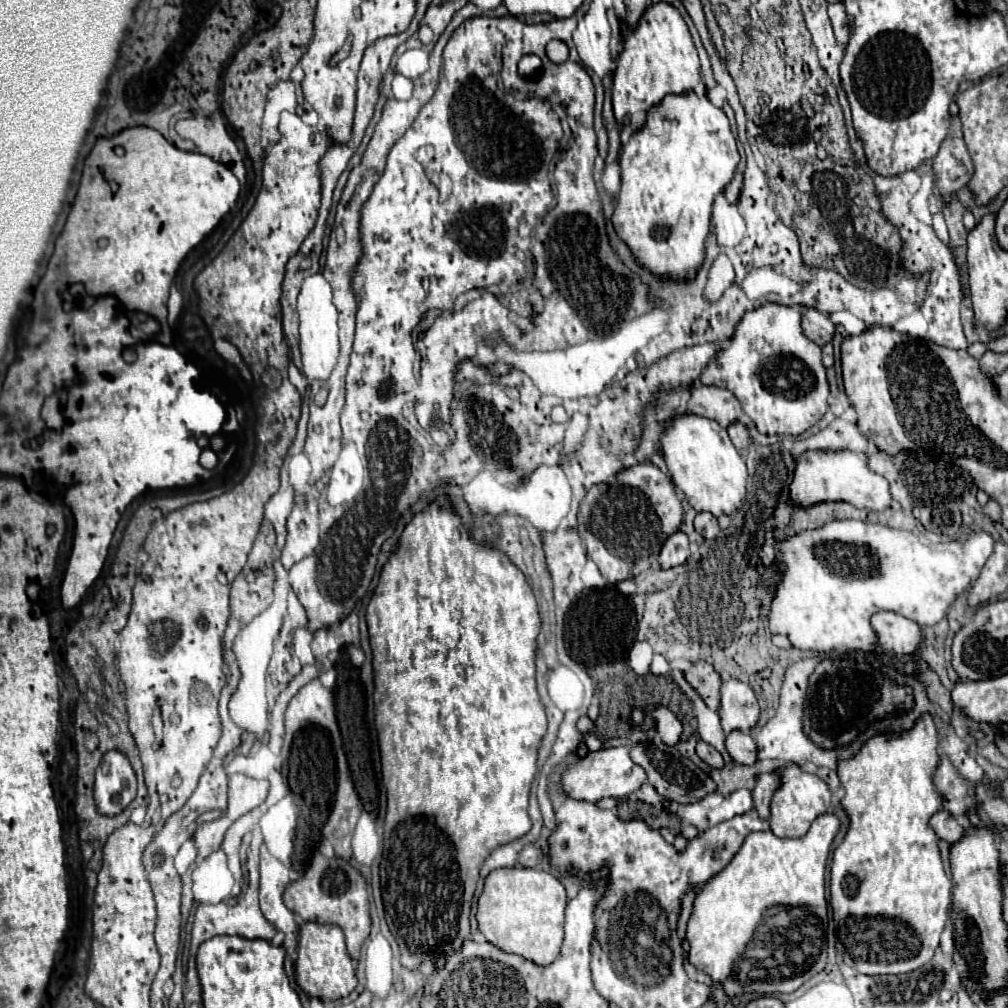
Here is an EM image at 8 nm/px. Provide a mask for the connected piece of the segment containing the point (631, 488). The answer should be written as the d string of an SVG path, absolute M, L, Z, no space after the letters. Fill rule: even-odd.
M638 463L638 465L618 473L618 477L612 483L594 485L588 491L588 495L582 501L580 511L578 511L578 525L580 525L582 537L586 537L588 555L594 559L600 573L610 583L632 579L638 573L646 571L656 561L662 543L680 529L682 521L684 521L684 509L682 509L680 499L676 497L674 483L666 477L666 473L660 467L656 467L652 463Z

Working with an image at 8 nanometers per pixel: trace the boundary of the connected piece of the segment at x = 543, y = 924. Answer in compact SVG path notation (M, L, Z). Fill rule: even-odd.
M528 867L494 869L484 883L478 899L478 931L488 943L500 951L520 955L538 965L550 965L558 955L564 939L564 909L566 889L546 871Z

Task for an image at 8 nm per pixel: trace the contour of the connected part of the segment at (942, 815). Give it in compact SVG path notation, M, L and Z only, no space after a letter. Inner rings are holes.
M940 809L932 819L930 819L930 827L936 831L936 835L948 843L956 843L960 841L966 831L964 827L946 811L946 809Z

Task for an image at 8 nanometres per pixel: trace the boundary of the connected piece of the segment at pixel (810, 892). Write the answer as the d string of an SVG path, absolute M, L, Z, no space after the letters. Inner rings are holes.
M824 813L816 817L810 831L798 839L778 839L772 831L750 833L728 867L698 891L686 931L690 943L688 961L696 965L696 969L706 971L714 981L720 981L728 997L744 993L792 993L826 967L822 922L828 922L828 901L824 897L824 873L838 829L840 819L834 813ZM790 963L796 967L792 979L786 971Z

